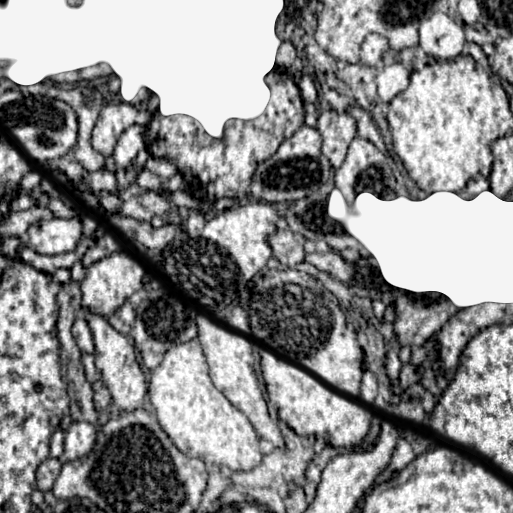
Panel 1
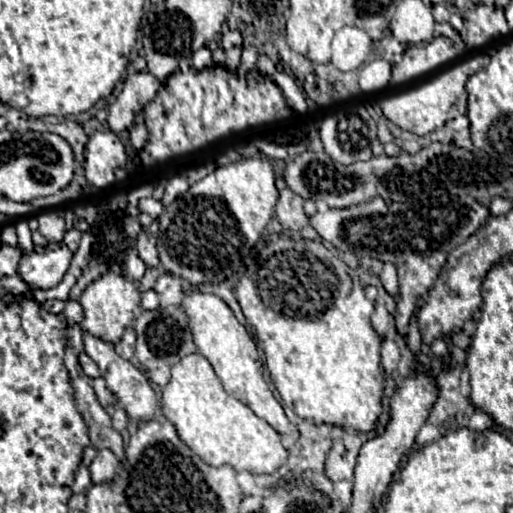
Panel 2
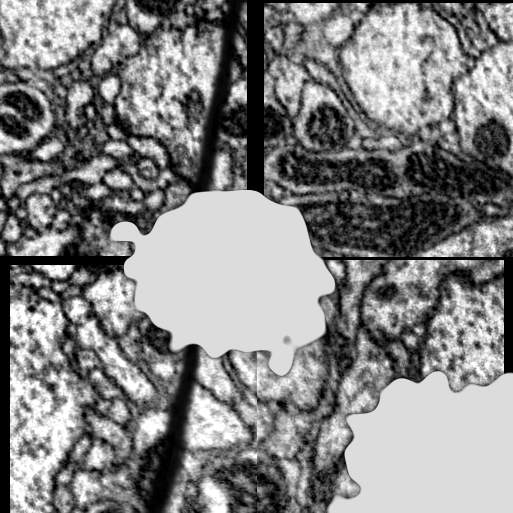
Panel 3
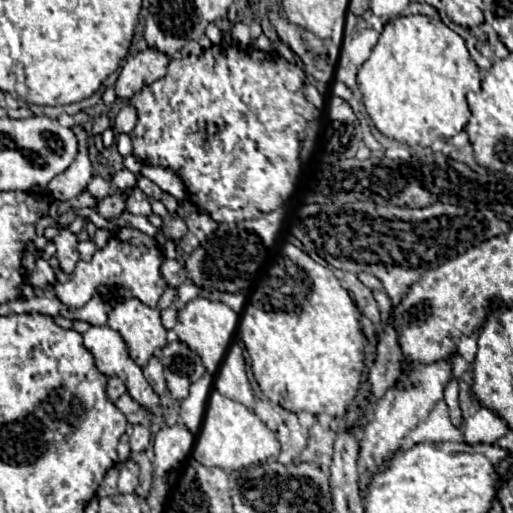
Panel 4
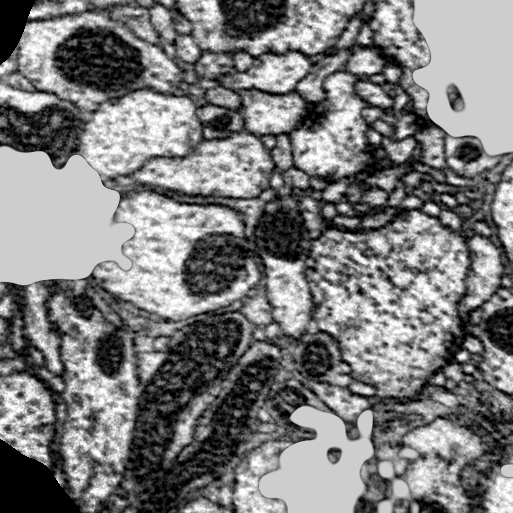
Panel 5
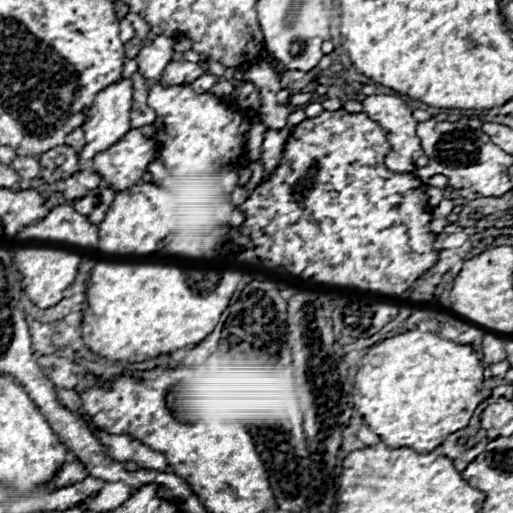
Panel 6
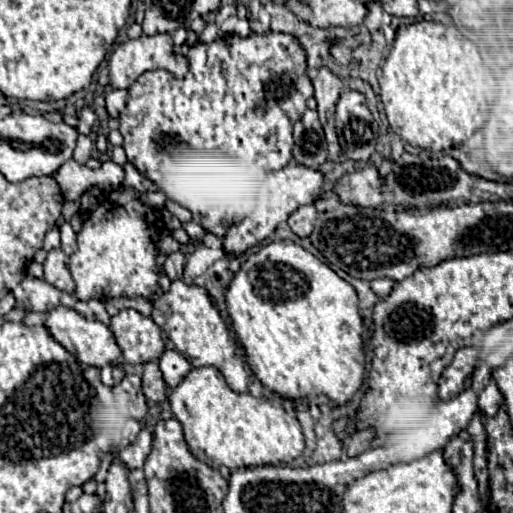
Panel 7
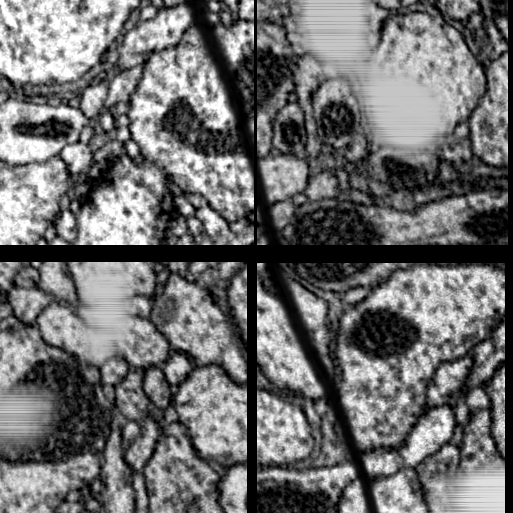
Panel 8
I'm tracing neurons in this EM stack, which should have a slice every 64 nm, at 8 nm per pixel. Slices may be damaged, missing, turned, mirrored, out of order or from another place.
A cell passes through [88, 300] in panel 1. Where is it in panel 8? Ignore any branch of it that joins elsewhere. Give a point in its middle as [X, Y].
[137, 341]

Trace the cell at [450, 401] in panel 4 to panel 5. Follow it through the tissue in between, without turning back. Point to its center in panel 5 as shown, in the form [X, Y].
[0, 327]

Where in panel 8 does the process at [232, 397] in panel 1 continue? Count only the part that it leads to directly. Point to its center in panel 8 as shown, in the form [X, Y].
[186, 314]

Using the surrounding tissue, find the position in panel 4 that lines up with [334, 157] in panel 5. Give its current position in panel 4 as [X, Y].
[139, 253]

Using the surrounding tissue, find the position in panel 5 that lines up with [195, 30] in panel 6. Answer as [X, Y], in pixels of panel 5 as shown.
[404, 68]

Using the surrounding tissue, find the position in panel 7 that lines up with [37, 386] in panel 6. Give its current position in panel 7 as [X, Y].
[373, 462]

